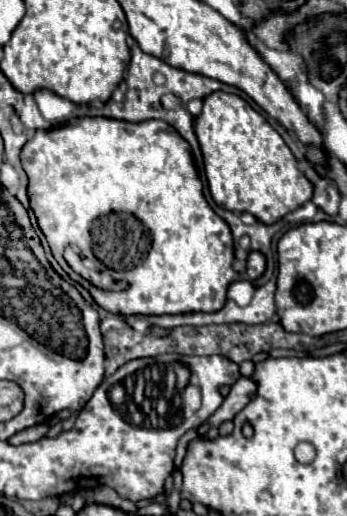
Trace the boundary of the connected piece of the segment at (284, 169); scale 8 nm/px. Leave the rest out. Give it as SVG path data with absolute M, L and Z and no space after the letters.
M224 91L204 97L204 109L196 117L194 131L200 141L204 165L208 165L208 189L216 205L234 213L252 213L258 221L270 225L312 199L314 185L298 169L296 157L288 149L280 133L274 131L270 123L258 111L254 111L242 97Z

